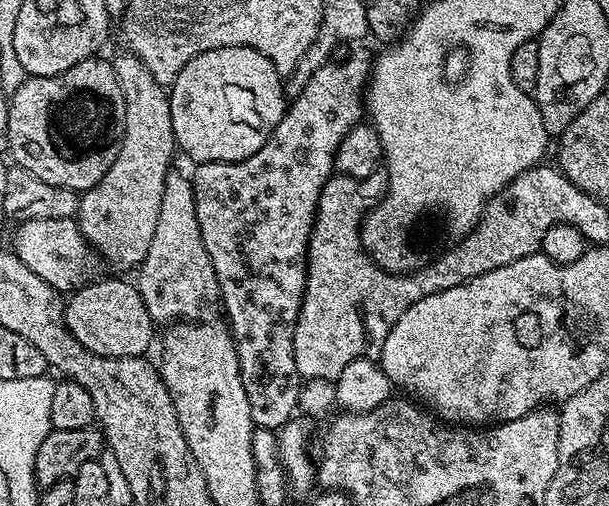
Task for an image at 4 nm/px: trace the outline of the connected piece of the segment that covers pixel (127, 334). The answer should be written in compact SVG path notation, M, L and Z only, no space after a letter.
M126 277L103 278L92 280L76 289L74 293L66 299L63 307L63 319L69 328L71 335L89 352L97 356L109 356L110 358L142 358L151 346L151 337L157 334L156 323L151 321L149 310L145 308L145 300L141 300L141 292L134 281L126 282Z

